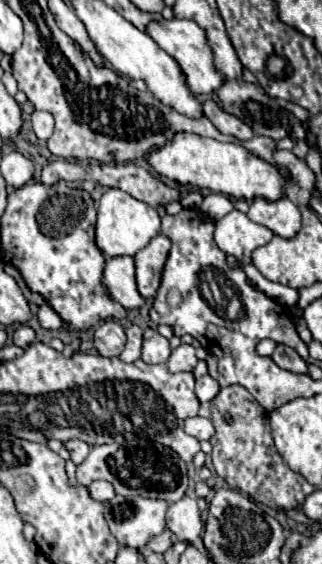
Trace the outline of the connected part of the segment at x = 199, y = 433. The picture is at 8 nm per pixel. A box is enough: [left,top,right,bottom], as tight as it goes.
[186,416,214,440]

